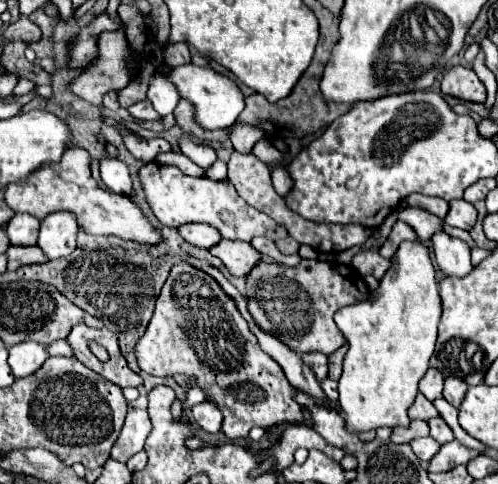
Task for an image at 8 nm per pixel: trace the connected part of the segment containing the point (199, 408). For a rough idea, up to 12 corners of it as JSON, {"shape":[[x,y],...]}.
{"shape":[[213,402],[195,404],[193,418],[205,432],[221,430],[223,414]]}

